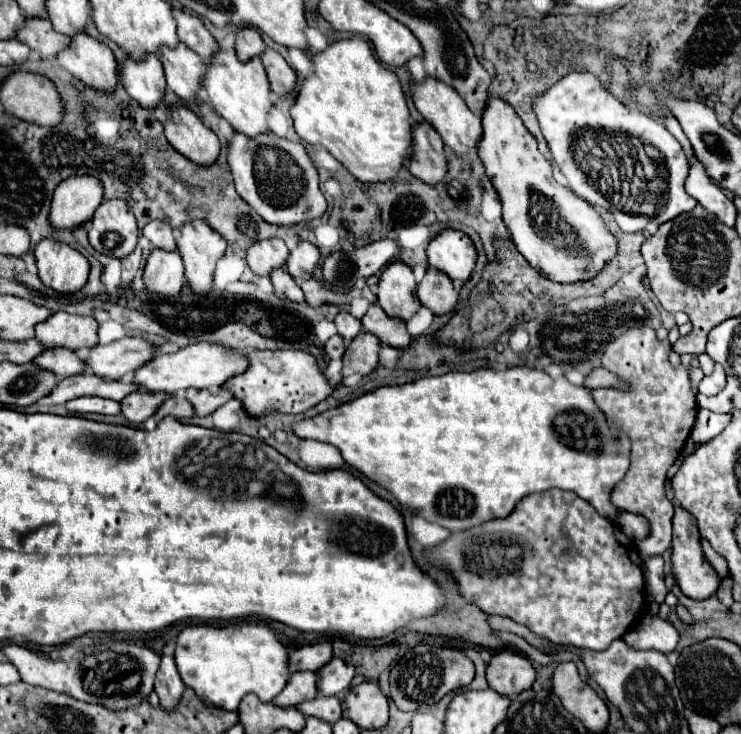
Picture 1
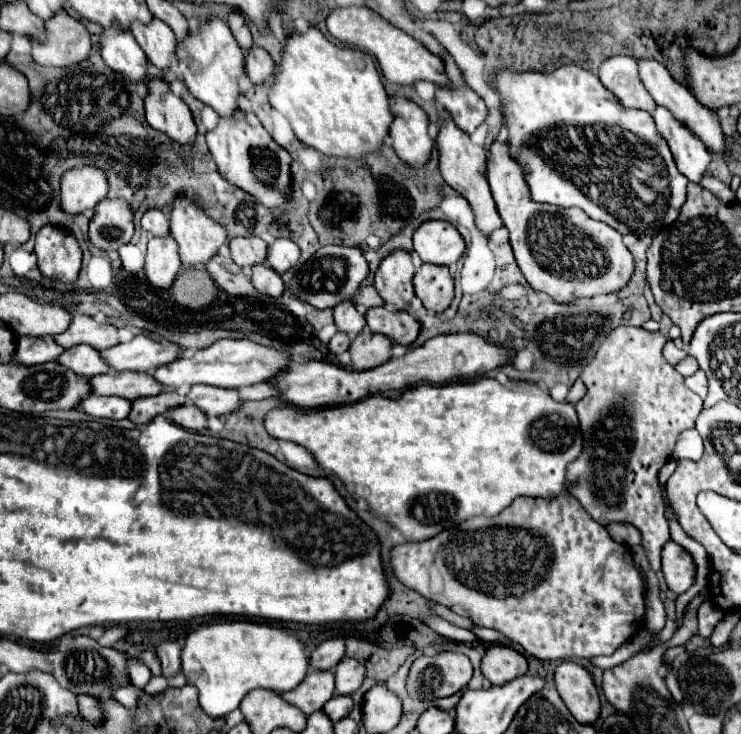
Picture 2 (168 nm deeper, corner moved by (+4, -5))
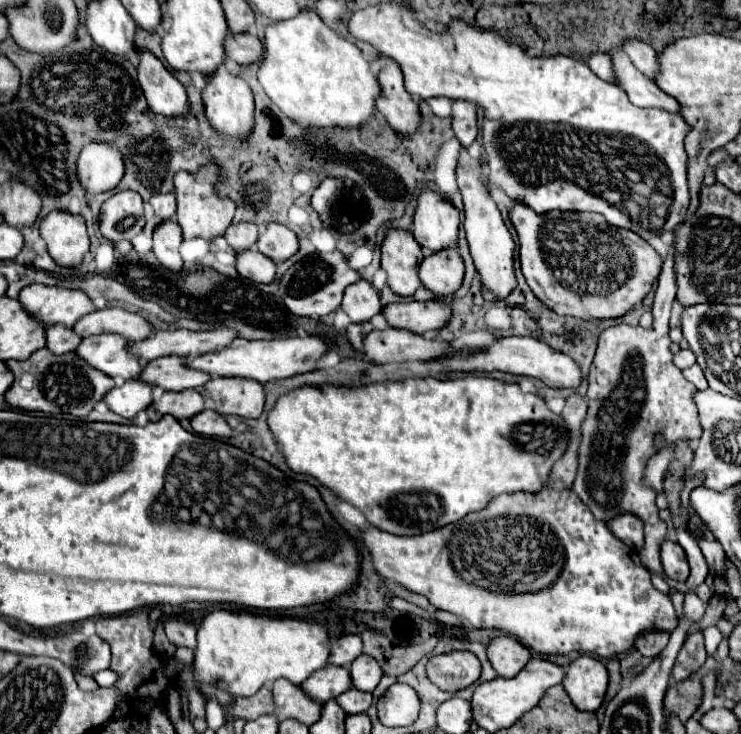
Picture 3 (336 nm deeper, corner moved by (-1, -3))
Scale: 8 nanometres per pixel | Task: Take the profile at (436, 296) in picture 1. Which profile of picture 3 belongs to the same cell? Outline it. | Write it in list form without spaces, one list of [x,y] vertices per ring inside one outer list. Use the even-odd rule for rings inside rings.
[[[456,249],[430,253],[420,263],[420,281],[436,297],[450,299],[454,291],[462,285],[464,261]]]

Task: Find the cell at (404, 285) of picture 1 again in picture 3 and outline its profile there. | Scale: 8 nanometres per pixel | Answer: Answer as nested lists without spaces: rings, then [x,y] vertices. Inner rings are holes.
[[[386,229],[380,251],[390,289],[398,295],[412,295],[420,287],[418,267],[424,259],[424,251],[420,243],[416,243],[412,231]]]

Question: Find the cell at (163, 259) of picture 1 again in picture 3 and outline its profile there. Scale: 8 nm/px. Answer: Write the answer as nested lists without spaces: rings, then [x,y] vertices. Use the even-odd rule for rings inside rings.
[[[174,219],[162,221],[154,229],[154,253],[162,267],[180,271],[182,269],[182,257],[180,257],[180,243],[182,243],[182,231],[180,225]]]

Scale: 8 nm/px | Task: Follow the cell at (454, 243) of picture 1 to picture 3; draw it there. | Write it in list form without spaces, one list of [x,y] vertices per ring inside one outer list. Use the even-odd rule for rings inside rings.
[[[424,189],[418,197],[412,233],[416,241],[430,251],[456,247],[460,225],[458,215],[460,213],[450,199],[434,193],[432,189]]]

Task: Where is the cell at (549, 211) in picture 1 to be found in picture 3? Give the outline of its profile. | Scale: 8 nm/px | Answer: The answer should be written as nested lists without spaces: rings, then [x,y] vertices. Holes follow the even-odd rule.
[[[516,203],[510,211],[520,241],[520,267],[532,293],[558,315],[618,319],[642,303],[662,269],[662,257],[628,229],[612,227],[596,213],[534,213]]]

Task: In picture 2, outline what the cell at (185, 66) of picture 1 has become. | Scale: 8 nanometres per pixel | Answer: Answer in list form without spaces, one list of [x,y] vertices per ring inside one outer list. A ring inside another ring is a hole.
[[[153,19],[151,25],[133,23],[131,33],[135,35],[137,43],[143,47],[147,59],[161,71],[167,71],[175,63],[175,49],[177,37],[169,25],[159,19]]]

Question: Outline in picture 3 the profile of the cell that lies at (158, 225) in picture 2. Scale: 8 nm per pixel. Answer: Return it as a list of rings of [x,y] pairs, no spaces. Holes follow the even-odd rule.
[[[174,193],[152,195],[150,205],[154,207],[154,213],[156,213],[162,221],[174,219],[174,215],[176,215],[176,197],[174,197]]]

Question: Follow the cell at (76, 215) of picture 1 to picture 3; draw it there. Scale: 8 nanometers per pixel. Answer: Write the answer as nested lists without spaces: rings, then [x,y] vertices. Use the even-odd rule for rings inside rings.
[[[88,143],[78,157],[78,177],[90,193],[114,189],[124,177],[120,151],[110,143]]]

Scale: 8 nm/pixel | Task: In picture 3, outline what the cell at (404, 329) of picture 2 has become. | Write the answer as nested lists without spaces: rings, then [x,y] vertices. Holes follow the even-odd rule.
[[[440,299],[390,303],[384,307],[384,317],[394,329],[406,329],[418,335],[442,329],[450,323],[452,307]]]

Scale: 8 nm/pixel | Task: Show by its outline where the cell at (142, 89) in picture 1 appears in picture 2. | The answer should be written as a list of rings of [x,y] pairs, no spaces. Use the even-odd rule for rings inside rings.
[[[115,25],[103,29],[101,57],[111,69],[123,73],[131,83],[141,83],[147,79],[149,61],[129,31],[115,29]]]

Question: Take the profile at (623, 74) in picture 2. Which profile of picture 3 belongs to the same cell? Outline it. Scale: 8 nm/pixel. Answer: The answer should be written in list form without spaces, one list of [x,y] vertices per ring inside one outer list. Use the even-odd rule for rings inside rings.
[[[592,53],[592,55],[588,57],[586,63],[588,63],[588,67],[590,67],[600,79],[614,83],[614,81],[612,81],[612,79],[614,79],[614,73],[612,73],[612,61],[610,61],[610,57],[608,57],[606,53]]]

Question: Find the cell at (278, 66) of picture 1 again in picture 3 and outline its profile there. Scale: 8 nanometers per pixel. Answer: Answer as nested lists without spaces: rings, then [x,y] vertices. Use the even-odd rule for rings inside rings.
[[[228,33],[228,39],[224,39],[224,51],[226,57],[236,61],[238,65],[248,65],[262,55],[262,43],[258,37],[250,33],[240,33],[240,35]]]

